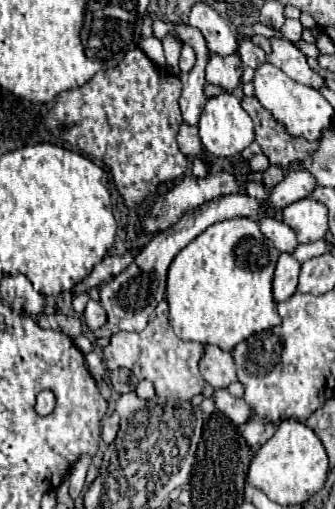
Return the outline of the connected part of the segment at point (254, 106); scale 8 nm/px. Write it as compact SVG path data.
M242 97L244 111L252 117L256 125L256 139L238 155L240 167L244 167L256 153L262 153L270 159L270 163L288 167L290 163L308 159L318 147L318 141L306 141L304 137L294 137L286 131L282 123L278 123L270 111L266 111L260 101L252 97Z

